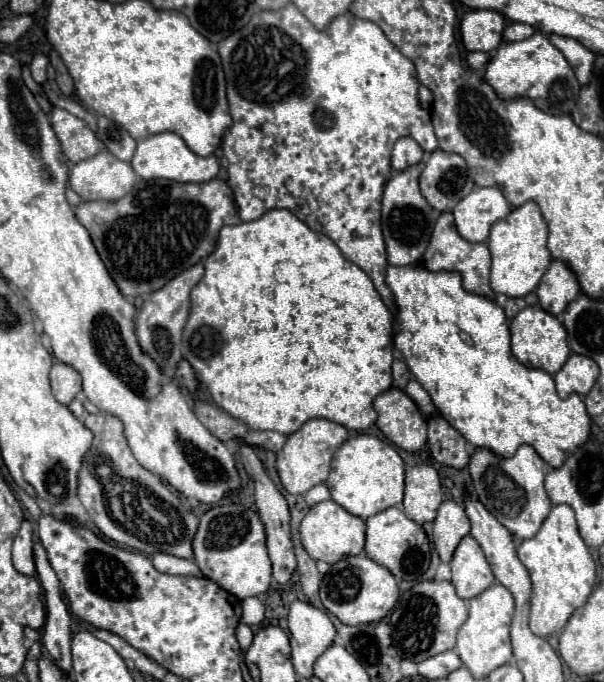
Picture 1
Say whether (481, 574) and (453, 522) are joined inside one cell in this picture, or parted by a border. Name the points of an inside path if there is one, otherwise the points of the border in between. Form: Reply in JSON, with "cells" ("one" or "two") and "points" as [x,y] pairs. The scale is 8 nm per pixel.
{"cells":"two","points":[[450,562],[452,561],[452,556],[454,555],[454,552],[456,551],[456,548],[458,547],[460,540],[462,540],[464,536],[469,535]]}

